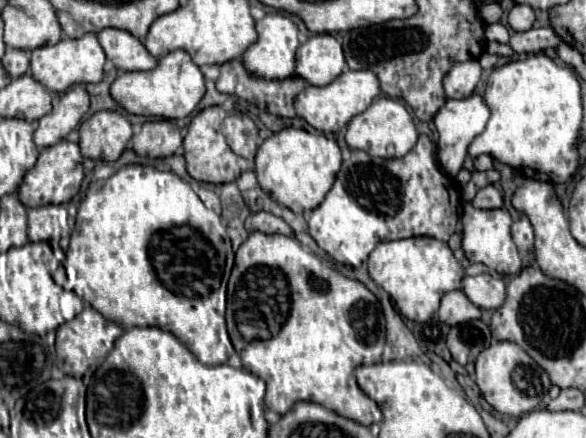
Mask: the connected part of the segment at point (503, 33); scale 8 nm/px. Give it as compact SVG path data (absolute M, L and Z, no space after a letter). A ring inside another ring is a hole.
M500 22L485 25L485 37L487 40L487 33L490 33L490 42L497 41L502 44L507 44L510 39L510 31L508 26Z

